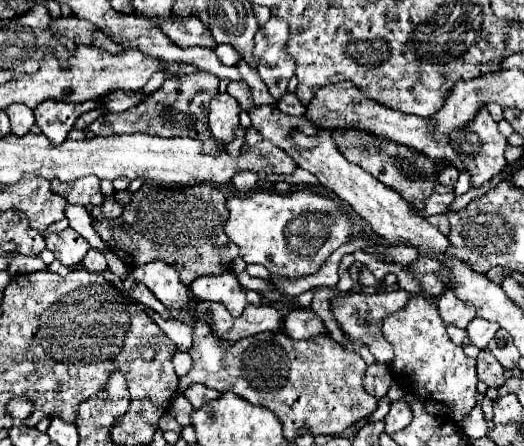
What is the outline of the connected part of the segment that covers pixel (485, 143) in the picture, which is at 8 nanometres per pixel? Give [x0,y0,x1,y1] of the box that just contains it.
[450,108,508,188]

